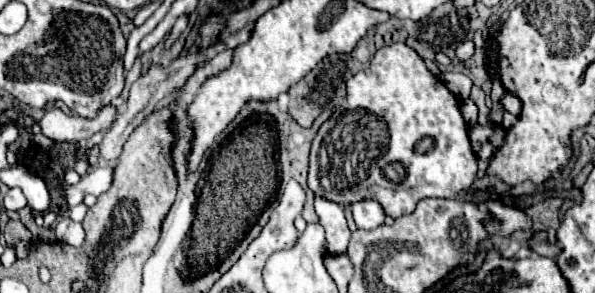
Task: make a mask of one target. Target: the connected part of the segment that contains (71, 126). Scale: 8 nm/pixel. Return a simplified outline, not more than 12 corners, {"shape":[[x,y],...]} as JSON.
{"shape":[[116,107],[86,119],[50,109],[38,121],[40,133],[54,141],[78,143],[108,129]]}

